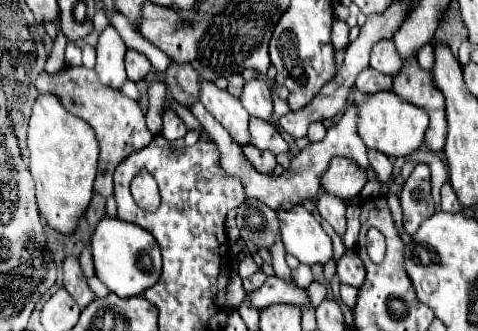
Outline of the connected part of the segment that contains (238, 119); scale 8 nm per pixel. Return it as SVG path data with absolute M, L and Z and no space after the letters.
M202 82L200 102L210 110L210 114L230 132L232 140L240 146L250 142L248 122L250 114L244 110L240 100L224 90L218 90L212 82Z

